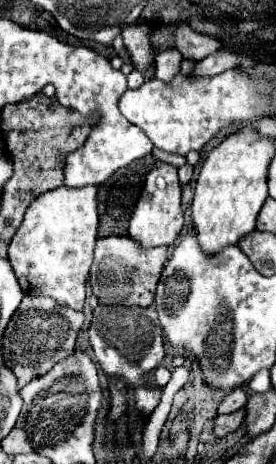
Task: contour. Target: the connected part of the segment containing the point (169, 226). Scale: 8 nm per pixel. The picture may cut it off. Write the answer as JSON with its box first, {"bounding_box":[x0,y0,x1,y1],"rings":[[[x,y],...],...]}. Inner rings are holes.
{"bounding_box":[129,163,183,249],"rings":[[[161,163],[147,175],[139,203],[129,219],[129,237],[139,241],[143,249],[151,249],[159,245],[173,245],[181,229],[183,229],[183,211],[181,211],[181,185],[177,179],[177,167]]]}

